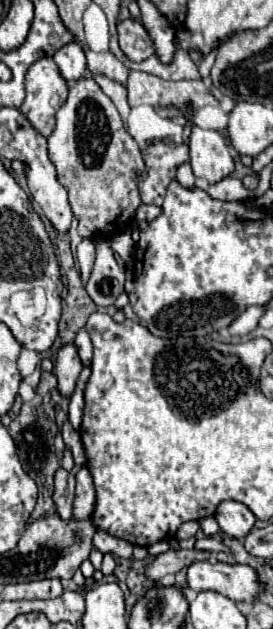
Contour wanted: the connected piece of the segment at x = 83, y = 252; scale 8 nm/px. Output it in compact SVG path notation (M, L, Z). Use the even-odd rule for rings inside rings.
M91 238L81 240L81 244L75 250L75 258L81 268L81 286L85 286L85 282L89 280L89 274L93 270L93 262L95 262L95 242Z

